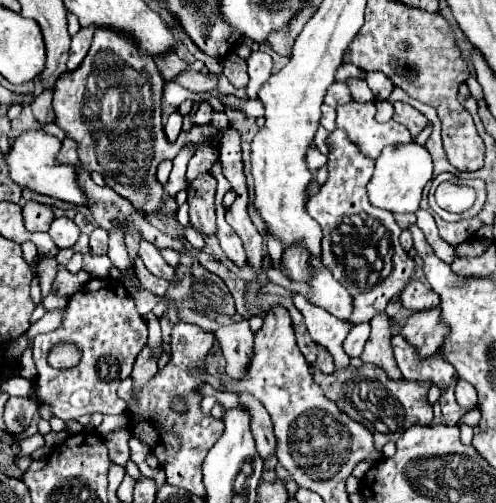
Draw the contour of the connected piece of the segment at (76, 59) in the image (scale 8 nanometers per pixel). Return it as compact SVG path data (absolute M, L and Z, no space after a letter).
M79 30L73 38L71 38L71 56L67 62L69 70L77 70L83 62L83 58L87 56L87 50L91 46L91 38L93 38L93 30Z

